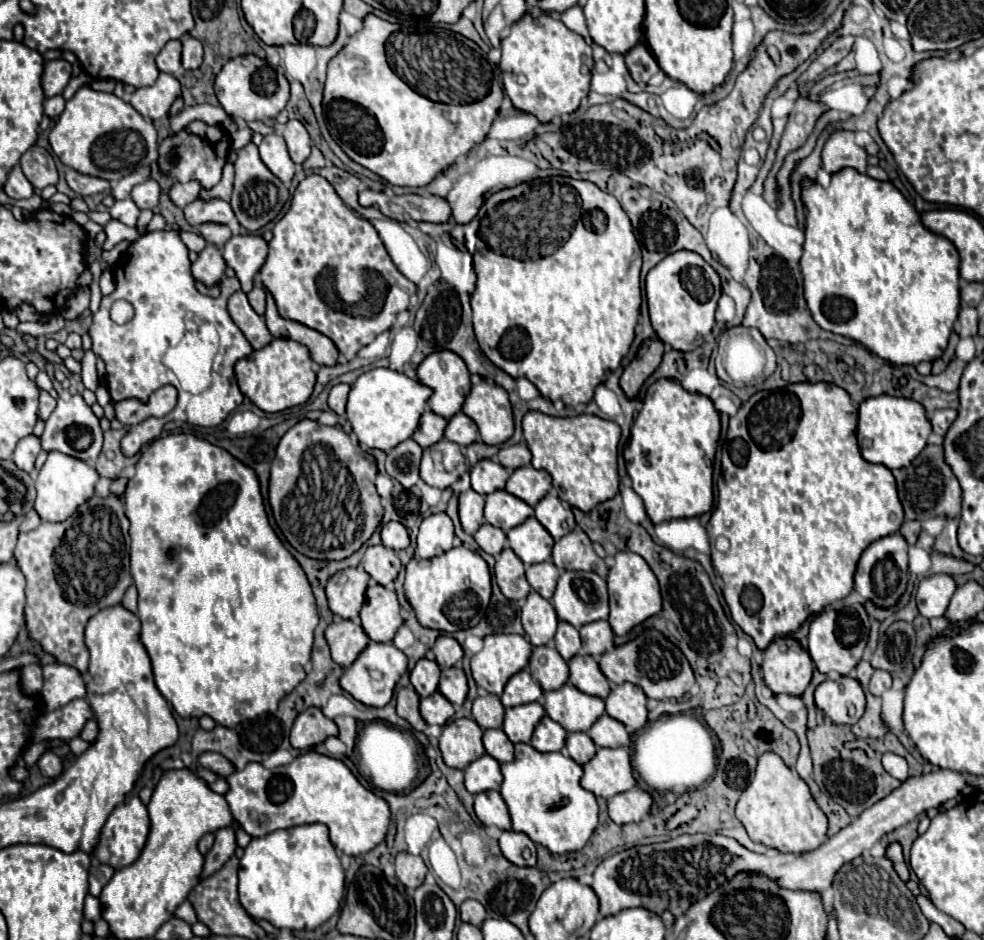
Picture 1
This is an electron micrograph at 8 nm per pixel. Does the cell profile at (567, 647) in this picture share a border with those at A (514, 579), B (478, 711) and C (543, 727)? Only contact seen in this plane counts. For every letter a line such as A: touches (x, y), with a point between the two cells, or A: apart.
A: apart
B: apart
C: apart

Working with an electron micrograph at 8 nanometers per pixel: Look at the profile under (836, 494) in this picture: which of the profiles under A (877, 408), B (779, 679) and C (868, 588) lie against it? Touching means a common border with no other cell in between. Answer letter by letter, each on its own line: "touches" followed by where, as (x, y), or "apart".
A: touches (859, 446)
B: touches (776, 637)
C: touches (863, 551)

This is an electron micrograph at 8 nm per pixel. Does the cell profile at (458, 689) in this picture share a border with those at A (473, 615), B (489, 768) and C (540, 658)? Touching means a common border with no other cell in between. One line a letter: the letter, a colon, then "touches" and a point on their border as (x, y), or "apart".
A: apart
B: apart
C: apart

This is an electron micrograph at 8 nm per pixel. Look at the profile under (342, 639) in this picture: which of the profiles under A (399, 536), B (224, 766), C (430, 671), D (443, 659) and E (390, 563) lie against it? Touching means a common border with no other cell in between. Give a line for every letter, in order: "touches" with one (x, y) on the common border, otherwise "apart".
A: apart
B: apart
C: apart
D: apart
E: apart

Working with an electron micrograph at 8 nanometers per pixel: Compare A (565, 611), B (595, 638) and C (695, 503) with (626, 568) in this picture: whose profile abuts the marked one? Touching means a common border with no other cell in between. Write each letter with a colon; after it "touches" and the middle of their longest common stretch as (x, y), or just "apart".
A: touches (608, 599)
B: touches (611, 627)
C: apart

